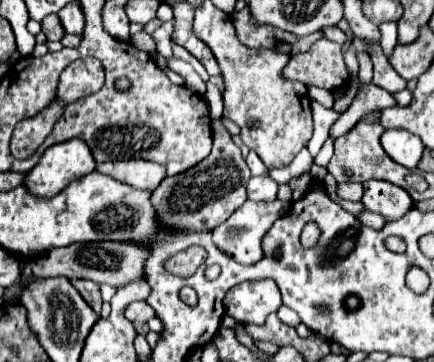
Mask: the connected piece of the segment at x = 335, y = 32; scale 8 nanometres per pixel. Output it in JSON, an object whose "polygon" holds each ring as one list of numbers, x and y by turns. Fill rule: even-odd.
{"polygon":[[325,27,323,29,323,37,329,39,329,41,335,41,335,43,341,43,341,45,347,43,347,37,339,27]]}

